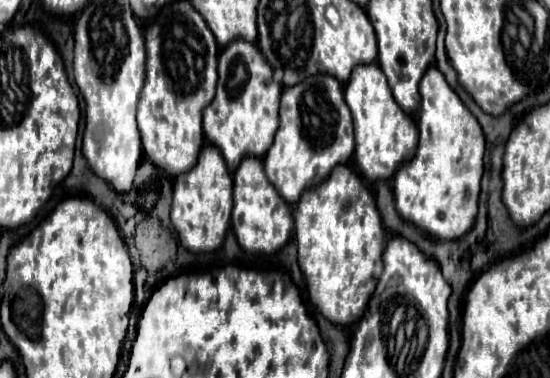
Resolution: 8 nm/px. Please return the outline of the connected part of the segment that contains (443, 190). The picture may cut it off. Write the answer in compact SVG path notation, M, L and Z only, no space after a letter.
M434 65L420 81L420 95L420 141L414 159L402 165L392 179L394 203L406 223L416 225L436 239L452 241L468 233L476 221L480 179L484 173L484 135L476 117L464 107Z

